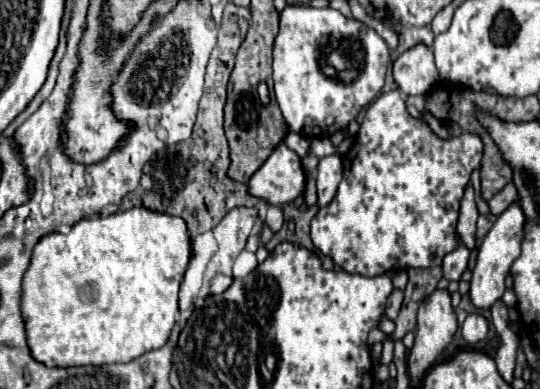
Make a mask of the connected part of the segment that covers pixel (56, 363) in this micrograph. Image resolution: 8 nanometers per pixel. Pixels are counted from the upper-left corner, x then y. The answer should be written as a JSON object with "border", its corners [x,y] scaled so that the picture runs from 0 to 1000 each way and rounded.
{"border":[[[244,532],[237,542],[219,542],[211,553],[189,558],[189,563],[152,563],[137,573],[119,599],[93,599],[81,604],[59,650],[59,671],[52,697],[44,702],[41,722],[41,810],[48,815],[48,851],[52,851],[52,887],[56,907],[67,928],[81,933],[85,943],[133,943],[133,938],[196,938],[196,933],[233,933],[244,928],[274,902],[296,897],[326,830],[330,810],[330,743],[337,728],[337,712],[348,692],[348,676],[356,666],[356,614],[344,589],[344,568],[326,553],[278,542],[270,532]]]}

